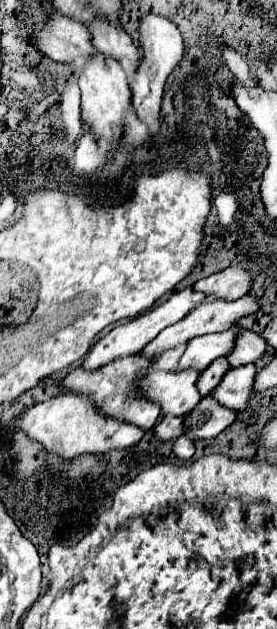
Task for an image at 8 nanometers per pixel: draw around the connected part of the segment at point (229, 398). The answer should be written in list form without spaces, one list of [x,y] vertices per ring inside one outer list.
[[[255,365],[231,369],[223,377],[221,387],[217,387],[217,393],[213,393],[213,397],[217,397],[221,405],[229,405],[231,409],[237,411],[247,409],[251,405],[251,399],[255,397],[255,375],[257,375]]]

